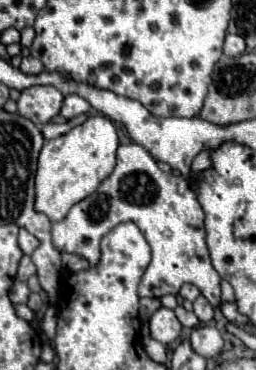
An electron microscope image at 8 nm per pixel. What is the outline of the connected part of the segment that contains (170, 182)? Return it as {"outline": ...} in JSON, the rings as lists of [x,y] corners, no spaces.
{"outline":[[[136,143],[120,145],[116,151],[114,171],[90,197],[76,203],[62,221],[52,223],[52,241],[60,253],[74,253],[84,257],[90,265],[96,265],[100,261],[102,237],[126,221],[136,223],[152,247],[152,261],[146,267],[138,289],[140,297],[176,295],[184,283],[192,283],[202,291],[212,307],[220,305],[220,277],[210,261],[204,213],[196,193],[184,175],[164,173],[154,157]]]}

